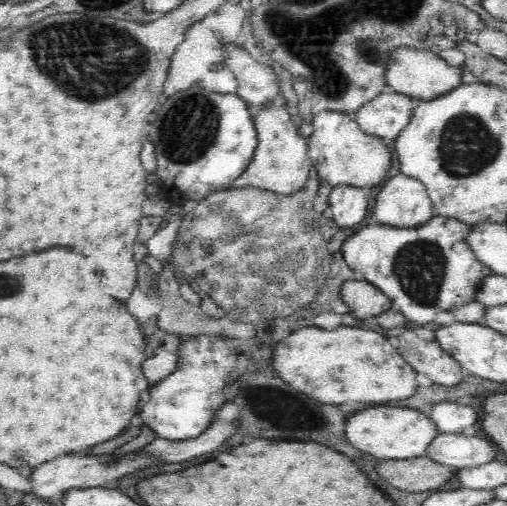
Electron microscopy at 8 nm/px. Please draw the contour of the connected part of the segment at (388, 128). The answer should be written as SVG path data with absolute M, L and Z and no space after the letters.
M383 91L356 111L355 121L365 133L395 139L413 117L415 102L409 96Z

